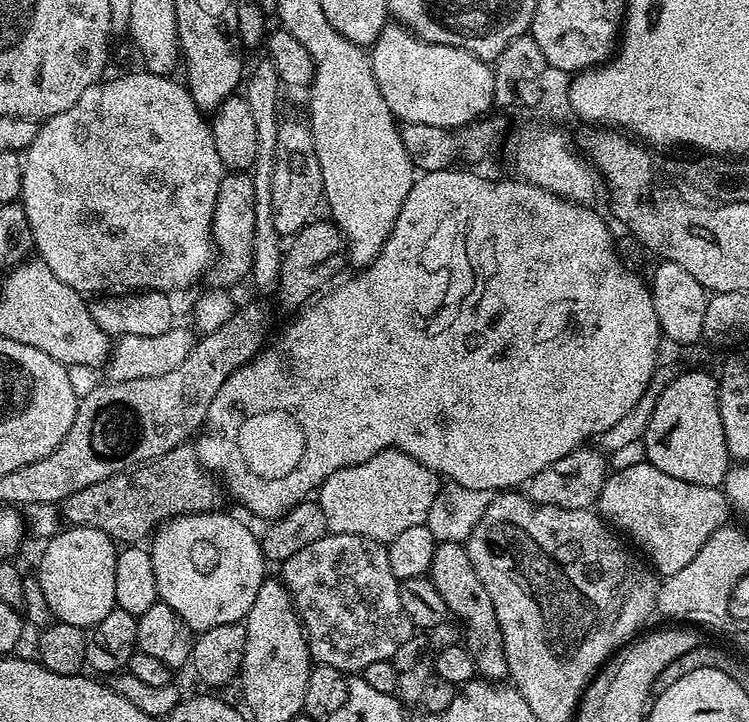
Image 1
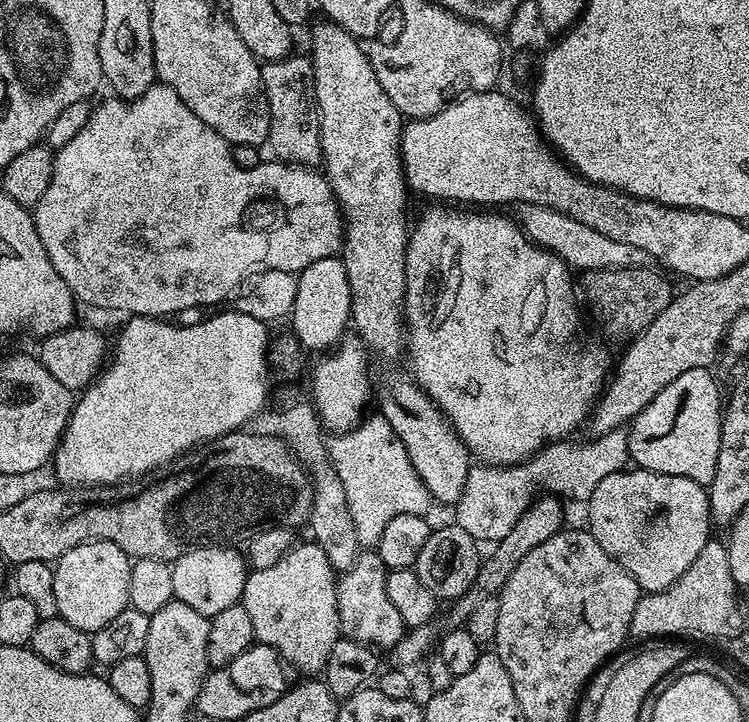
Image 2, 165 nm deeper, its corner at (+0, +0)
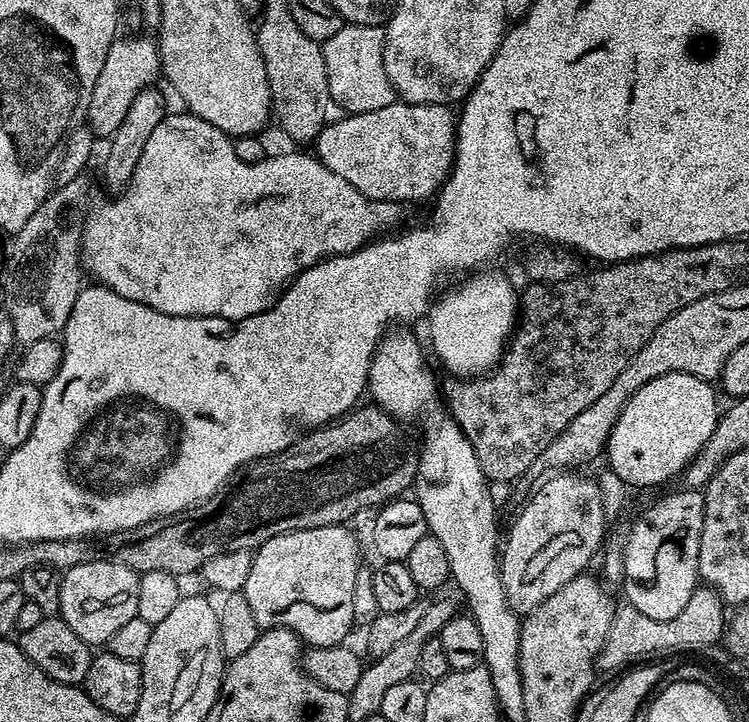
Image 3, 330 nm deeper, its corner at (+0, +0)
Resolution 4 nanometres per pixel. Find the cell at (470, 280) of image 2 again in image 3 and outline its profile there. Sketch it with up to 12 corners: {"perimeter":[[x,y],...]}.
{"perimeter":[[488,271],[428,309],[456,378],[493,371],[518,324],[518,288]]}

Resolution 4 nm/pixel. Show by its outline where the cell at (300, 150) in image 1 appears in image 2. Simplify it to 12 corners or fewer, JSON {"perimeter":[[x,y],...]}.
{"perimeter":[[307,55],[267,61],[267,147],[277,161],[321,163],[320,111]]}

